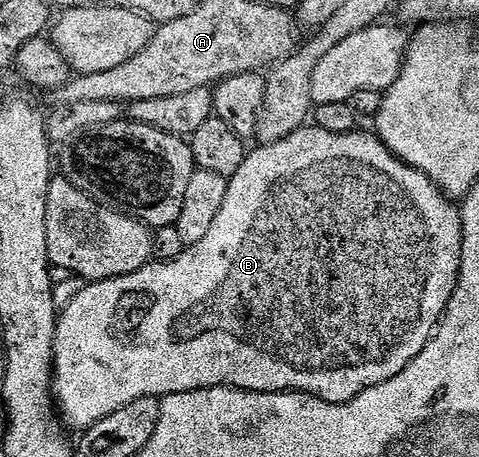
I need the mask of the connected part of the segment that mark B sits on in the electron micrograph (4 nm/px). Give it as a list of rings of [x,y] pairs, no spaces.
[[[307,124],[279,143],[259,144],[255,148],[248,153],[241,168],[230,175],[225,204],[221,204],[221,212],[217,212],[217,220],[213,220],[213,228],[209,228],[205,240],[190,247],[176,262],[155,260],[132,274],[91,282],[61,310],[55,328],[53,393],[62,421],[68,427],[76,426],[76,431],[82,432],[142,398],[162,399],[168,394],[209,390],[213,386],[229,386],[252,394],[310,394],[323,402],[342,406],[361,392],[400,374],[431,341],[459,285],[463,255],[460,207],[426,175],[396,158],[374,133],[338,134]]]

